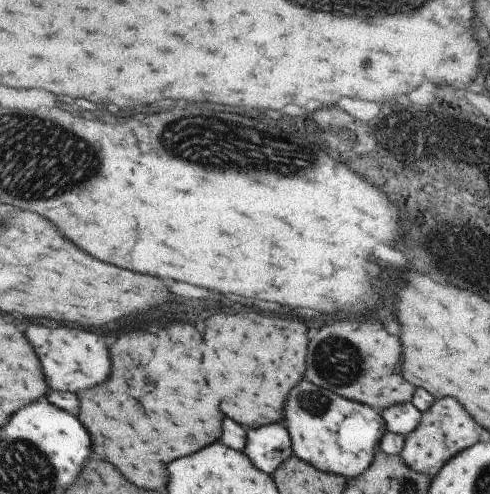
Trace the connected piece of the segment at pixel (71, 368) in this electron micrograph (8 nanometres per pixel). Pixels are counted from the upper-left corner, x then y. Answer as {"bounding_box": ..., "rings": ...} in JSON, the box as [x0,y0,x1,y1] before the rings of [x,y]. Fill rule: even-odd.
{"bounding_box":[24,323,110,393],"rings":[[[30,323],[24,335],[40,359],[46,383],[54,391],[78,393],[78,391],[84,391],[84,389],[90,389],[102,383],[104,377],[108,377],[110,373],[108,349],[102,337],[96,335],[94,331],[72,329],[72,327],[54,327],[52,329],[52,327]]]}

